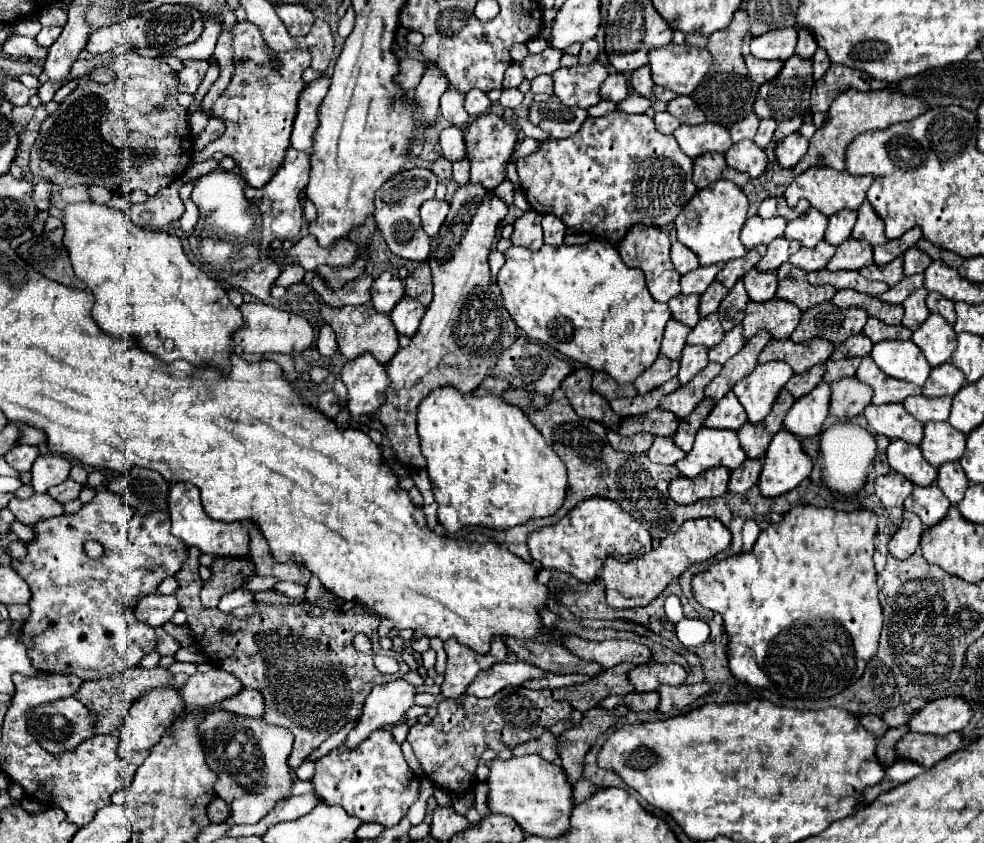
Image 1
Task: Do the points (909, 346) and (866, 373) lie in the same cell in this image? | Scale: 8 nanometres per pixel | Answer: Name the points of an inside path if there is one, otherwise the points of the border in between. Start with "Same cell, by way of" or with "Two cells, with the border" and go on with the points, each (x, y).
Two cells, with the border (870, 356), (875, 362), (876, 368), (881, 369), (887, 377), (908, 381), (908, 384), (922, 386)

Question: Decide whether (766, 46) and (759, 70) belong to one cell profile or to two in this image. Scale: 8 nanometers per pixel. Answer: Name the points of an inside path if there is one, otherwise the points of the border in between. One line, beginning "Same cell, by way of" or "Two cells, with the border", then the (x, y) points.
Two cells, with the border (751, 54), (753, 55), (753, 57), (756, 57), (757, 59), (767, 61), (779, 60), (784, 62)

